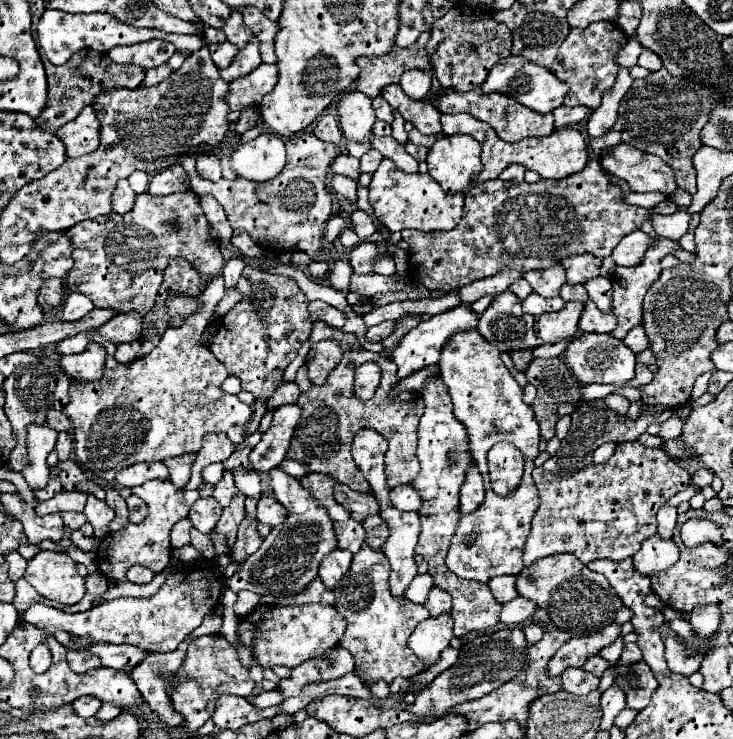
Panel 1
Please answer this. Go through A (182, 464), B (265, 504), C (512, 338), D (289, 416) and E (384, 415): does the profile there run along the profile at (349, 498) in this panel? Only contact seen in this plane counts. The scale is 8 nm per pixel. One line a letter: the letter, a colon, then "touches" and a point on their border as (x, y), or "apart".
A: apart
B: apart
C: apart
D: apart
E: touches (353, 489)

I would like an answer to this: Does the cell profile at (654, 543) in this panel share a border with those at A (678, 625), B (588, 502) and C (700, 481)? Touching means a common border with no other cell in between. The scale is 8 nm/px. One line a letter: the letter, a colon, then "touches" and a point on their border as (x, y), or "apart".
A: apart
B: touches (643, 541)
C: apart

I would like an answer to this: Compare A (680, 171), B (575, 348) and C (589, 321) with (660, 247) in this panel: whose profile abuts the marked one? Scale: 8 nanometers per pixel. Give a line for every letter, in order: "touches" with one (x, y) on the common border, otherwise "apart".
A: apart
B: touches (615, 337)
C: touches (616, 322)

